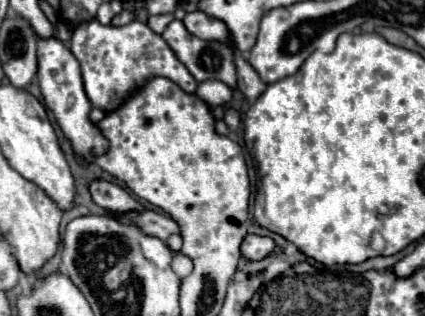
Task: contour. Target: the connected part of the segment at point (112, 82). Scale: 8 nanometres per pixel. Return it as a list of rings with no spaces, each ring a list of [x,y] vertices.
[[[96,19],[84,21],[74,29],[70,51],[82,65],[86,95],[90,97],[94,107],[102,109],[104,113],[116,111],[134,89],[142,87],[152,77],[166,77],[186,93],[194,93],[198,87],[194,77],[178,61],[166,41],[140,21],[132,21],[124,27],[100,25]]]

